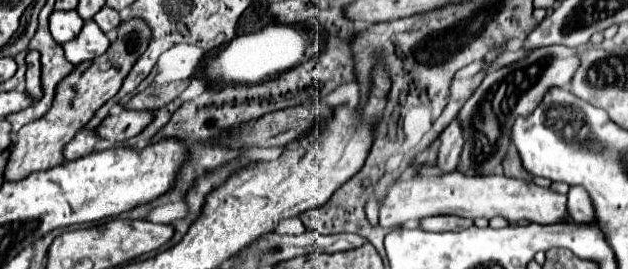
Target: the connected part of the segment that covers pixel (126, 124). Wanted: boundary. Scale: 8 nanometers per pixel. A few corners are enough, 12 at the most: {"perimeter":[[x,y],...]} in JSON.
{"perimeter":[[121,108],[107,116],[97,134],[125,142],[155,118],[153,110]]}

